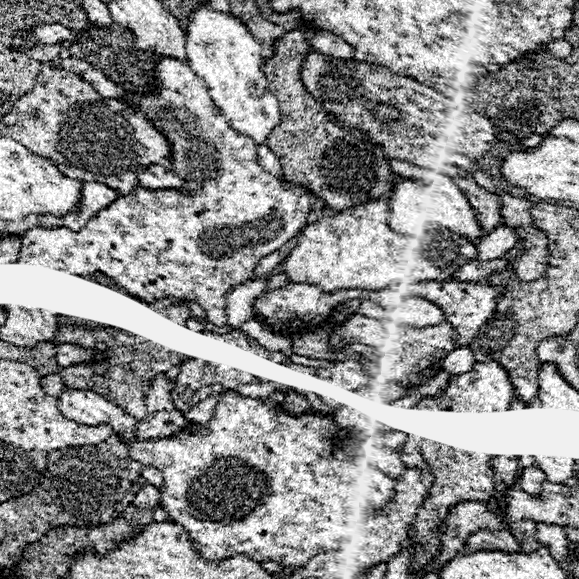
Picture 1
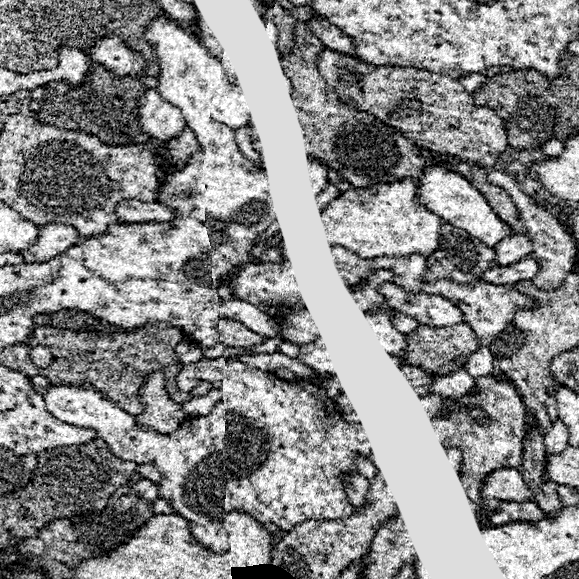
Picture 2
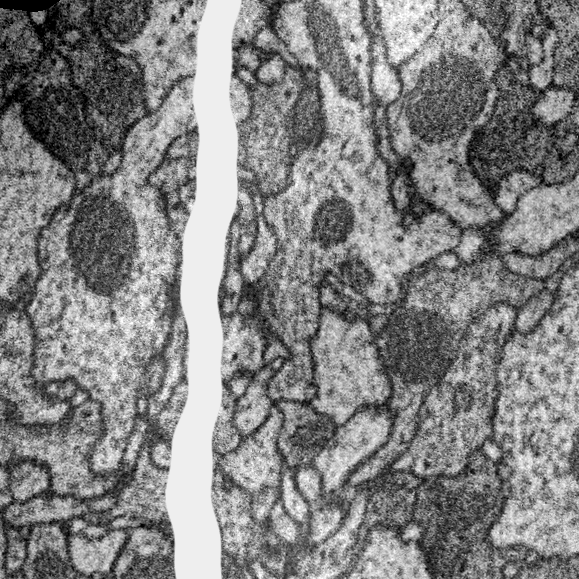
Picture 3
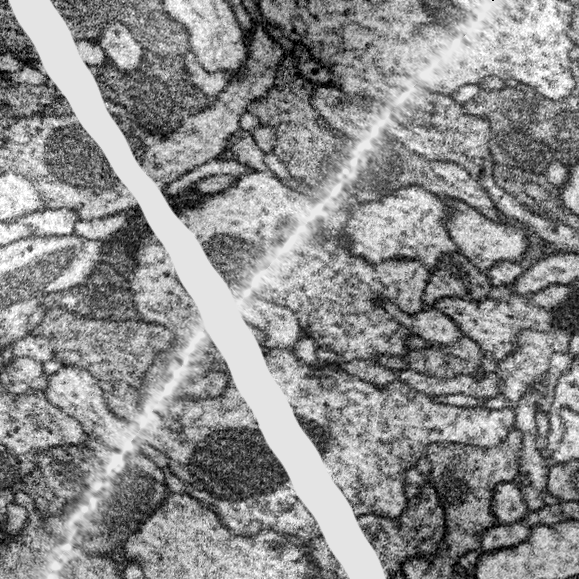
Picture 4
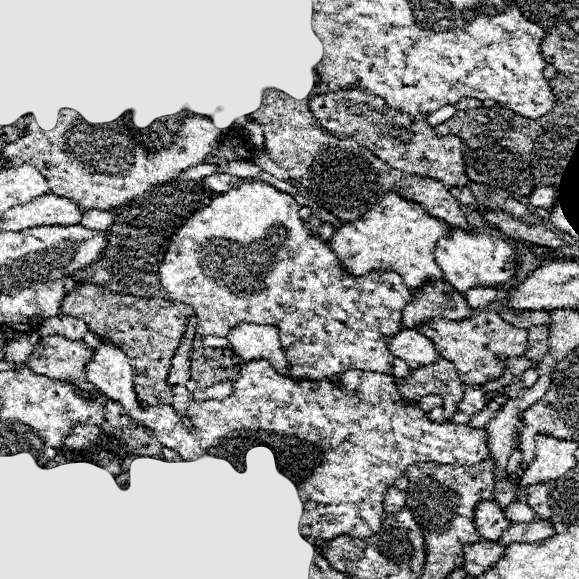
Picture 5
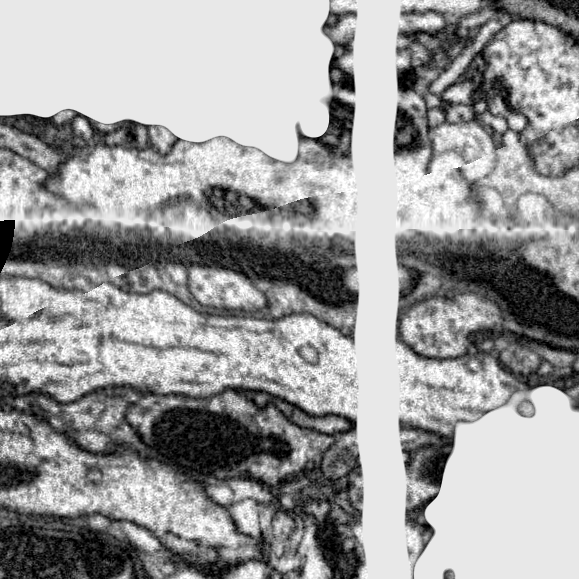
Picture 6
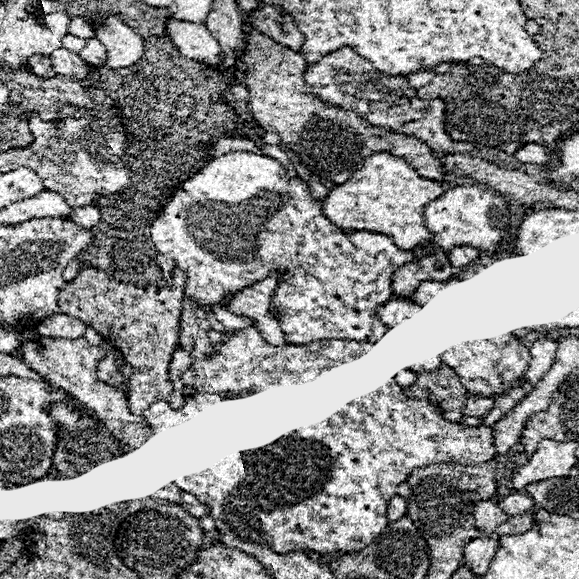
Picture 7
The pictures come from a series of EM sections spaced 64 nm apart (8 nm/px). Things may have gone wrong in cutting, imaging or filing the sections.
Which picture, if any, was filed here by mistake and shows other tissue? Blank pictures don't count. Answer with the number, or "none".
6

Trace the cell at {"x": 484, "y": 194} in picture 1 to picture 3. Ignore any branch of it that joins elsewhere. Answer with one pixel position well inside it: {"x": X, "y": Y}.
{"x": 417, "y": 346}

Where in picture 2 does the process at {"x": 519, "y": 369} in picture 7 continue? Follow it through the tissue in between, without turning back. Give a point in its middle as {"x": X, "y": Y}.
{"x": 488, "y": 309}

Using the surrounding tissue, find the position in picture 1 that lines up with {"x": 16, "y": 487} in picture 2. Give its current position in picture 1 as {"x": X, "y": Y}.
{"x": 25, "y": 491}

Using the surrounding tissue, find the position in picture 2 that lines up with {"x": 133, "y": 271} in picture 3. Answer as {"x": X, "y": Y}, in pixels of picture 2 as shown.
{"x": 261, "y": 415}

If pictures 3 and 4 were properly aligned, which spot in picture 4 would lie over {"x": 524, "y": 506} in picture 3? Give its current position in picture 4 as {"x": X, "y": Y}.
{"x": 527, "y": 62}

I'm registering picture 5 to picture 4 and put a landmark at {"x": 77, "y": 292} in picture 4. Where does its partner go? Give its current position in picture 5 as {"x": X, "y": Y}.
{"x": 101, "y": 273}

